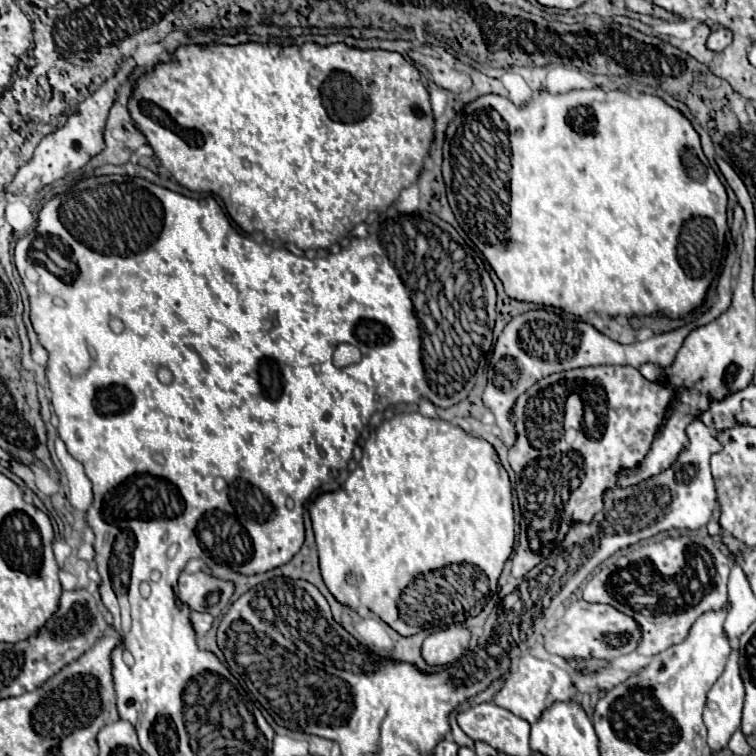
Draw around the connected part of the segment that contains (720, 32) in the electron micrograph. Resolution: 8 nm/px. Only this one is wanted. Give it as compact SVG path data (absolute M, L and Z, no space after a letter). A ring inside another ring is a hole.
M717 28L717 30L713 30L713 32L709 34L709 38L707 38L707 48L713 50L713 52L721 52L721 50L725 50L725 48L731 44L731 40L733 40L733 34L729 34L729 30Z

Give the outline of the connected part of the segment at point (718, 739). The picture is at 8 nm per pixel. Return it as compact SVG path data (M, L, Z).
M737 650L731 652L725 672L707 692L707 706L703 712L703 722L707 726L707 746L717 752L727 748L729 738L741 726L745 688L741 686L741 676L737 670Z

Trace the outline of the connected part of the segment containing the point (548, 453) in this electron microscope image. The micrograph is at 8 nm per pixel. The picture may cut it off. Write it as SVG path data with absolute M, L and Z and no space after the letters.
M631 366L557 372L517 398L513 406L517 442L509 448L521 506L519 546L511 558L515 578L535 568L543 560L541 552L559 546L573 522L587 524L603 510L603 492L615 488L621 470L645 458L671 398L673 388L645 380Z

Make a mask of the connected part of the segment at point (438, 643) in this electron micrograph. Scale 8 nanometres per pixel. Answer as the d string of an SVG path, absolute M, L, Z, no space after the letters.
M455 624L445 630L433 632L423 640L421 656L429 666L445 666L461 658L471 638L471 630L465 624Z

